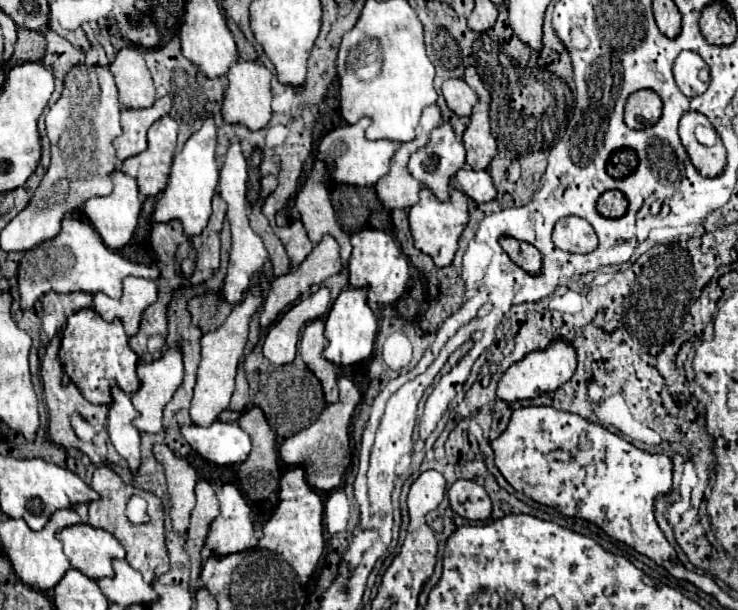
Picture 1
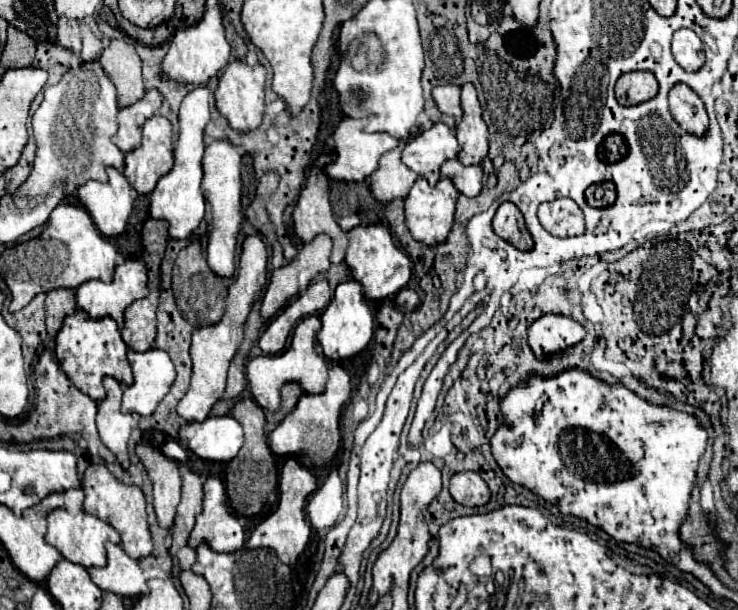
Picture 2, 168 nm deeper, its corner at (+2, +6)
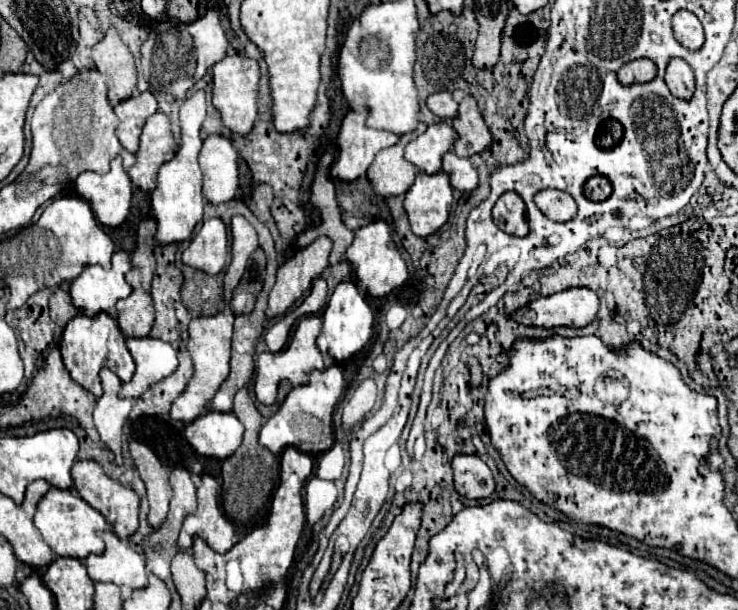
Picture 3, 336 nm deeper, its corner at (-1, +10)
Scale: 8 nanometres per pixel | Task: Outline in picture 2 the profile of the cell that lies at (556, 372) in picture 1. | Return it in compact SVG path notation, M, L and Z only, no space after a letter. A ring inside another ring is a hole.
M544 314L528 326L528 344L536 356L568 348L584 336L586 328L564 314Z

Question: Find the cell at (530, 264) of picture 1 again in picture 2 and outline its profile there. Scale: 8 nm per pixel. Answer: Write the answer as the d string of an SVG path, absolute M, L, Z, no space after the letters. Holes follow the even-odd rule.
M502 202L500 204L500 208L496 210L492 226L494 226L494 232L500 238L510 242L518 250L532 250L534 242L532 242L530 232L526 230L524 216L512 202Z

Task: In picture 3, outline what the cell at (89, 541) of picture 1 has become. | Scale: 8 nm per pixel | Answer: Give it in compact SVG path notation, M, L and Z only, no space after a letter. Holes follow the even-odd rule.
M51 488L45 494L45 498L37 504L35 526L57 556L71 556L77 560L85 560L89 554L101 554L105 550L105 544L103 538L99 536L99 530L111 530L101 512L91 508L79 496L73 496L69 490L57 488Z

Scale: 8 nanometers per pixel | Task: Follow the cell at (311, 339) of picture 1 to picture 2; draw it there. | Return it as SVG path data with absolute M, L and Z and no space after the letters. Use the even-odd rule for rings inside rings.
M308 316L302 318L294 330L290 348L284 354L262 355L251 359L246 365L246 376L250 384L250 392L256 400L258 406L264 410L278 410L280 406L280 390L288 382L298 382L302 388L318 388L318 380L322 380L326 362L324 358L316 352L316 332L320 330L320 320L318 316Z

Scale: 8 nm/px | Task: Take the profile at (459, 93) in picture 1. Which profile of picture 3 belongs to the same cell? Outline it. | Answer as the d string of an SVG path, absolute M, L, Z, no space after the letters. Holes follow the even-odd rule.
M435 92L427 98L429 110L439 118L455 118L457 114L457 102L453 100L451 92Z

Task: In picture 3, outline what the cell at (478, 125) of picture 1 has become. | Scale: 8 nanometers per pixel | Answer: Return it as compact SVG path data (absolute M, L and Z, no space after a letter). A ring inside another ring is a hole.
M465 96L461 100L459 114L453 120L453 128L459 134L459 140L453 144L457 156L471 158L473 154L481 154L493 142L489 128L483 122L477 100L473 96Z

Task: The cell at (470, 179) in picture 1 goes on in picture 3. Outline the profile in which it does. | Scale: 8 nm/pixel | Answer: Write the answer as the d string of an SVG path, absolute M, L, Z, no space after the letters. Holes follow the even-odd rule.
M447 152L443 156L443 170L451 176L451 186L455 190L475 190L479 184L477 168L469 158L461 158L455 152Z

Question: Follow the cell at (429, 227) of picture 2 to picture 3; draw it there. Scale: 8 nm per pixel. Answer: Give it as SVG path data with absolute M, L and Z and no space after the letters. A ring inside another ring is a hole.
M419 172L415 184L405 194L405 210L413 234L431 236L449 218L453 200L453 188L449 184L447 172L425 174Z

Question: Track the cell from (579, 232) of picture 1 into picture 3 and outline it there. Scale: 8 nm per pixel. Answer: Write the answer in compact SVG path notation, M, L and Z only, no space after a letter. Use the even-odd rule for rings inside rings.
M541 190L535 194L535 204L537 208L551 220L555 222L569 222L575 218L575 200L571 194L561 192L561 190Z

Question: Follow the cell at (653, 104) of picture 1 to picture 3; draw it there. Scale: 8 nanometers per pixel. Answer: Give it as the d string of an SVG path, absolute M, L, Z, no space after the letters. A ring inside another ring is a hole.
M639 58L639 60L633 60L633 62L619 68L617 80L623 86L631 86L631 84L651 82L655 78L655 74L657 74L657 66L647 58Z

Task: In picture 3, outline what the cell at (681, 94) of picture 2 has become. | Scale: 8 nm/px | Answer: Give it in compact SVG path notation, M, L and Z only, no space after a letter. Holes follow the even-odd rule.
M673 58L667 66L667 74L665 74L665 82L671 90L671 94L675 94L677 98L693 98L695 94L695 78L693 78L693 70L689 68L689 64L681 58Z

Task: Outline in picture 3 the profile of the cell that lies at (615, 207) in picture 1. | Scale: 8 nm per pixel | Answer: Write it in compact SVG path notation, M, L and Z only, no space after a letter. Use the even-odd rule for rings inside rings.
M593 176L585 182L585 196L593 202L603 202L611 196L611 182L605 176Z

